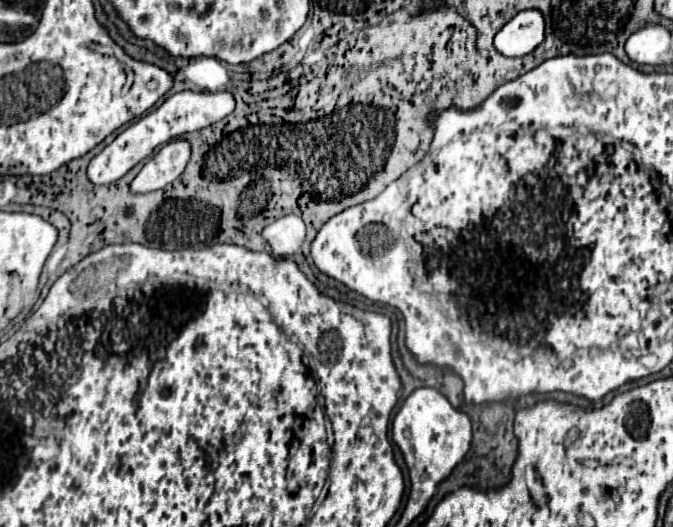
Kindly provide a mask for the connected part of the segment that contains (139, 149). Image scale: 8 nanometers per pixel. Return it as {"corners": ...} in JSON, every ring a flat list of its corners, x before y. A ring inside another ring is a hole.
{"corners":[[182,91,168,97,158,109,144,115,140,121,132,123,126,131,122,131,108,147,104,147,88,165,88,179,94,185,108,185,118,181,122,175,126,175,136,163,140,163,144,157,148,157,158,145,168,143,170,139,182,137,184,133,200,131,204,127,210,127,212,123,224,119,230,115,236,107,234,95,224,93,194,93,194,91]]}

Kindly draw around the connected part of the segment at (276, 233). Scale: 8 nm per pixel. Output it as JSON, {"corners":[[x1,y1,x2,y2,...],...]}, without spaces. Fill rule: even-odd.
{"corners":[[286,215,276,219,272,225,264,229,264,239,270,247,274,247,274,257,292,257,300,251,306,237,304,221,296,215]]}

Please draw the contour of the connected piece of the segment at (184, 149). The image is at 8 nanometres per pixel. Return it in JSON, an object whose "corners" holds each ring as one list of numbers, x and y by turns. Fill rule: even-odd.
{"corners":[[182,139,164,145,132,179,130,193,150,193,166,187,180,177,190,159,190,145]]}

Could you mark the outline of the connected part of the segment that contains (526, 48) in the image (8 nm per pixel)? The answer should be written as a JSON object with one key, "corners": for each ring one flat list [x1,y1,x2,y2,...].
{"corners":[[520,11,494,37,494,47,504,57,524,57,544,41,544,19,540,11]]}

